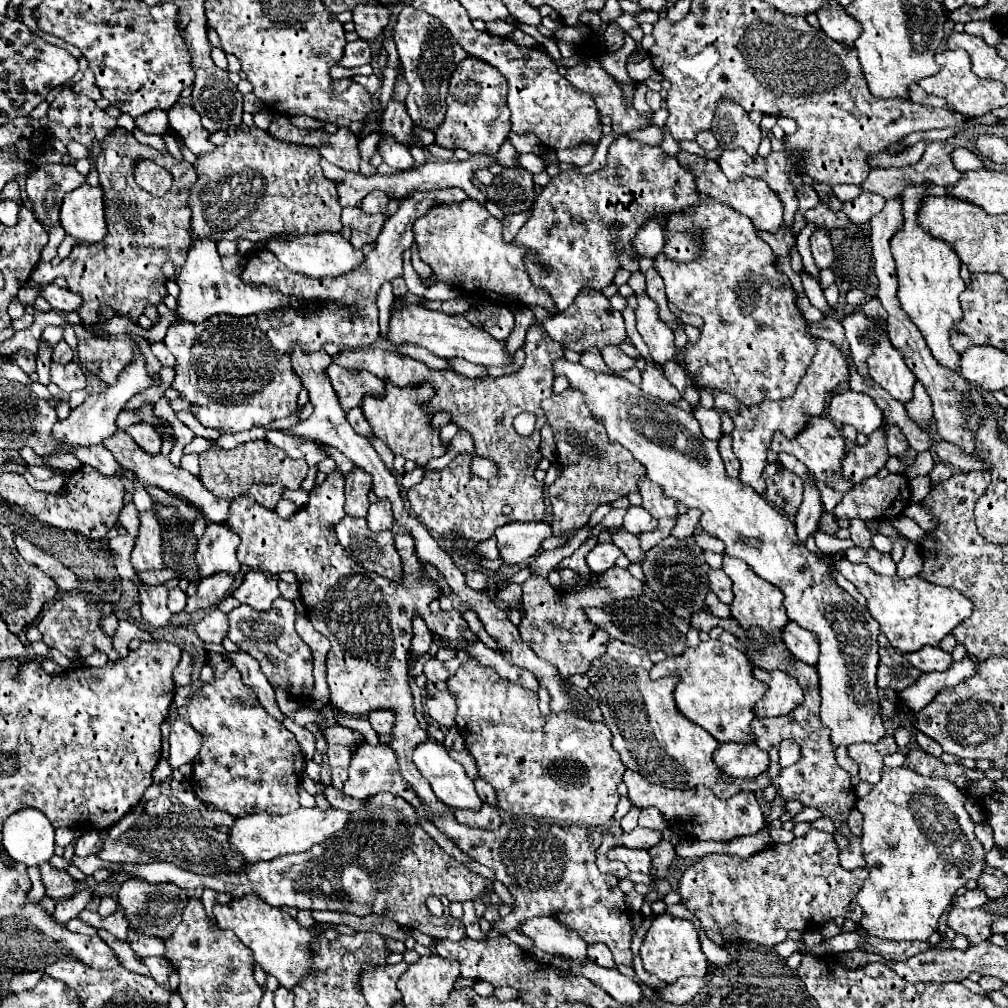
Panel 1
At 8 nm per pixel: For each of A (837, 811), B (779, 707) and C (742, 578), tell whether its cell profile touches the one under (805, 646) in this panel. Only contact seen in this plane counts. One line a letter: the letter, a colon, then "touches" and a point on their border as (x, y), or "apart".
A: touches (795, 655)
B: apart
C: touches (782, 629)

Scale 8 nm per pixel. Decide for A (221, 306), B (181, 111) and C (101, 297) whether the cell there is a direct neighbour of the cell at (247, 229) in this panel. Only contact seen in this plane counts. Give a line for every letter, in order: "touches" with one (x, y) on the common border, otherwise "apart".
A: touches (205, 238)
B: touches (213, 145)
C: touches (188, 202)

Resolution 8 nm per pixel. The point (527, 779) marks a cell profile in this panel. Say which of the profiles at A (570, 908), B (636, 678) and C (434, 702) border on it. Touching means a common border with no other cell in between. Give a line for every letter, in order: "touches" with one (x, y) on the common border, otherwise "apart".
A: touches (548, 820)
B: touches (613, 746)
C: touches (456, 706)

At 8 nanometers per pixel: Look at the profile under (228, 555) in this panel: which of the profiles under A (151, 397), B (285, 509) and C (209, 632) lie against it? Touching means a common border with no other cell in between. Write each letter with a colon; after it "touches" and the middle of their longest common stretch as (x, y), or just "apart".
A: apart
B: apart
C: apart

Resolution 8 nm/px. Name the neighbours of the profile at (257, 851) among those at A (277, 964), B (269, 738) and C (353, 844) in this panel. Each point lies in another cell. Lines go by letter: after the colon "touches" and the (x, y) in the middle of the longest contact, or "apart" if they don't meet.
A: apart
B: touches (269, 811)
C: touches (302, 851)

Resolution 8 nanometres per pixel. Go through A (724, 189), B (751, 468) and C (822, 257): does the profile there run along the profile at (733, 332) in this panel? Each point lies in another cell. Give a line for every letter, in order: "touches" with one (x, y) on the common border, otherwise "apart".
A: touches (731, 207)
B: touches (776, 399)
C: apart

